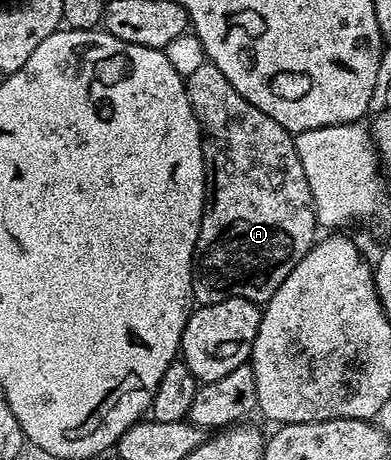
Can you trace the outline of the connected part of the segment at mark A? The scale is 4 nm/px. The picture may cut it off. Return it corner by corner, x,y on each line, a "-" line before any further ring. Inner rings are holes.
207,62
184,77
184,82
191,110
201,127
207,181
207,203
193,257
193,299
202,305
223,302
227,298
247,298
253,304
264,306
319,236
311,186
307,186
303,162
299,162
294,133
279,126
275,118
267,118
263,110
251,106
251,102
227,82
219,66

